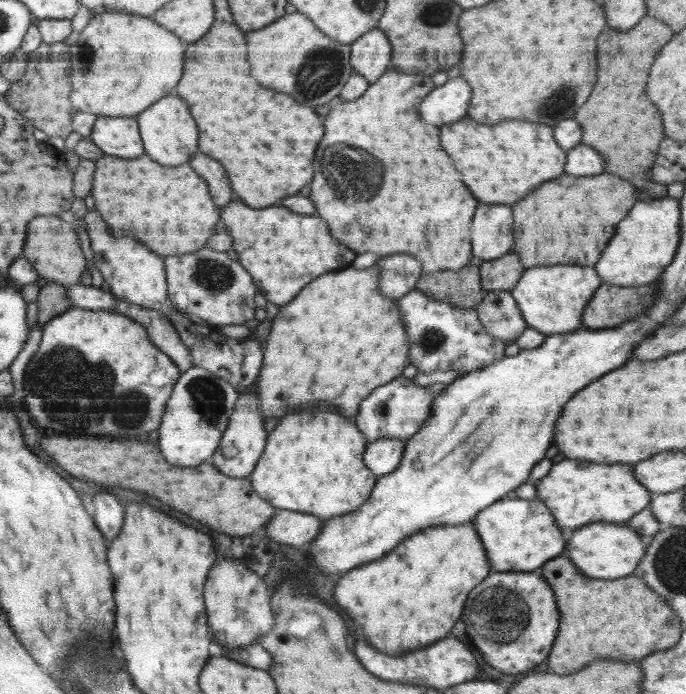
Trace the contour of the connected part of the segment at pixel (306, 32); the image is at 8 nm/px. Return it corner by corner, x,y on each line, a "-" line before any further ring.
286,13
267,27
252,31
248,36
248,62
254,76
266,88
290,94
306,106
326,105
339,96
353,73
351,44
332,39
320,31
306,15

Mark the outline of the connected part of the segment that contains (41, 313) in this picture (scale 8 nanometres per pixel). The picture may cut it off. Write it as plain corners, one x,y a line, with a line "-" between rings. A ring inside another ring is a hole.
49,281
40,288
36,301
38,305
37,324
40,327
73,307
72,301
66,295
66,287
54,281

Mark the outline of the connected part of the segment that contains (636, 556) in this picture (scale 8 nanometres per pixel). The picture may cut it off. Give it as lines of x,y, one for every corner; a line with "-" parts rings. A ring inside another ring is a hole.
590,523
572,532
574,534
567,534
572,538
566,542
568,544
566,556
572,558
572,562
580,568
580,572
584,572
586,576
592,579
614,580
632,575
636,571
636,566
640,564
640,560
646,556
646,548
648,548
652,540
652,537
638,534
634,528
629,527
626,523

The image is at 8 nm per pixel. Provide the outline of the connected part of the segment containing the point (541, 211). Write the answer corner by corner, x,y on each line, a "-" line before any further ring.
566,173
536,188
536,192
512,206
513,248
500,258
484,261
479,266
483,294
512,290
528,268
555,264
594,266
608,240
614,236
612,228
616,228
638,201
636,190
632,183
613,174
577,177

